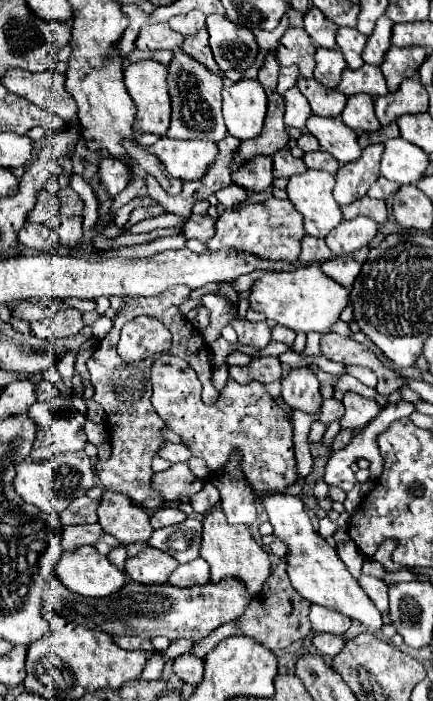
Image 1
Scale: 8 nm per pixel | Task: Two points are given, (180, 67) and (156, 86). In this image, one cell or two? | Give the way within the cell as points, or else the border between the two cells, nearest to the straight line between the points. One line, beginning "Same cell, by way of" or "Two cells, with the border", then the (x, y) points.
Two cells, with the border (165, 136), (166, 131), (168, 131), (171, 123), (171, 97), (169, 94), (169, 85), (167, 82), (169, 73), (168, 66)

